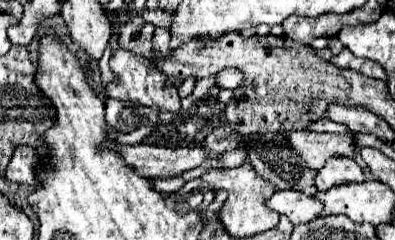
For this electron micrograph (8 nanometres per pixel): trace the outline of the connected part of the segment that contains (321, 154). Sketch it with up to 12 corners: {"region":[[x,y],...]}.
{"region":[[287,132],[309,168],[355,156],[353,134]]}

